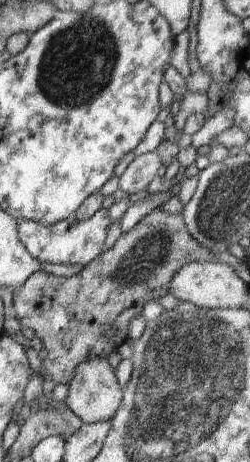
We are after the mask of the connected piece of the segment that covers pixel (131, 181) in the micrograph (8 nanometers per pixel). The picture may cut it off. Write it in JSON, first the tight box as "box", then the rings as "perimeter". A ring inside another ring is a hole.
{"box":[119,149,161,196],"perimeter":[[[156,149],[134,158],[119,179],[119,190],[123,192],[123,196],[146,189],[161,165]]]}

